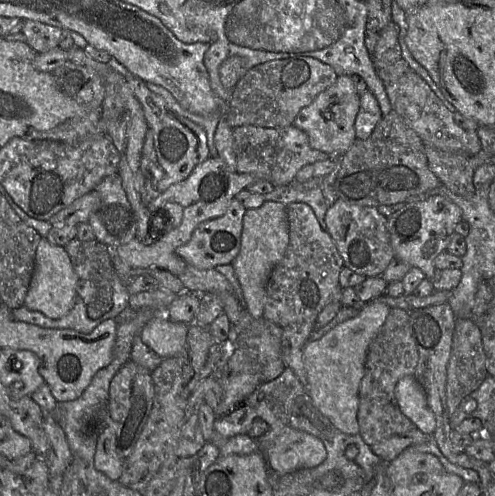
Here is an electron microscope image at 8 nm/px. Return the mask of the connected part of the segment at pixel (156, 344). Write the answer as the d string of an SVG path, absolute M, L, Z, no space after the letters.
M156 315L140 331L142 342L161 358L182 355L188 325L176 323L165 315Z

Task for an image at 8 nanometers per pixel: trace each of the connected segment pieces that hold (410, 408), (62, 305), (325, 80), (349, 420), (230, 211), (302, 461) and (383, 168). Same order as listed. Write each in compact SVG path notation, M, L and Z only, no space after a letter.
M413 375L401 378L395 388L401 412L424 434L433 435L436 427L435 415L427 402L423 387Z
M42 238L35 254L34 271L23 305L45 316L58 319L73 307L77 296L77 275L65 247L51 244Z
M295 57L268 61L249 69L238 81L225 104L225 120L230 127L253 125L264 128L281 128L293 125L298 113L322 91L335 83L338 75L333 67L312 57Z
M378 299L363 304L358 315L340 323L303 348L306 369L305 390L311 404L344 434L360 434L358 424L359 388L365 374L368 347L385 323L390 307Z
M236 198L233 199L222 216L200 223L191 239L177 248L177 254L187 265L198 269L211 269L217 265L232 264L240 250L243 217L246 210Z
M289 429L265 451L265 460L276 475L320 466L327 459L321 440L297 429Z
M392 109L367 139L357 138L340 156L334 189L339 199L350 204L379 207L403 202L410 196L424 195L441 184L428 165L424 142Z

